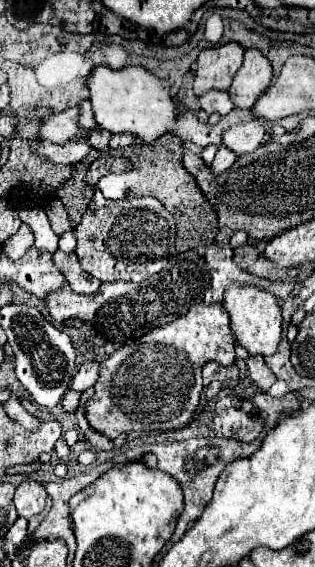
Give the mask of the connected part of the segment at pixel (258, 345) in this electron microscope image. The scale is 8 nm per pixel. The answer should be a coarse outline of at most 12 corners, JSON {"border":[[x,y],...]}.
{"border":[[228,285],[224,309],[250,355],[272,355],[282,333],[278,299]]}

